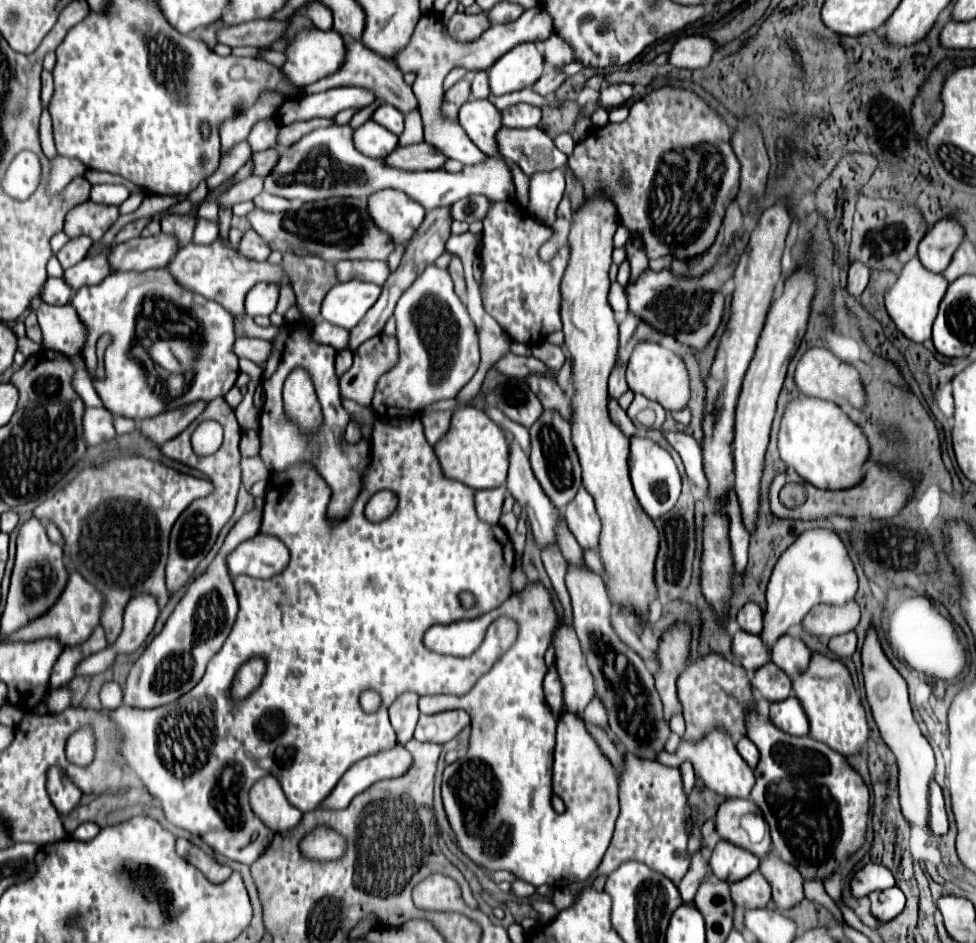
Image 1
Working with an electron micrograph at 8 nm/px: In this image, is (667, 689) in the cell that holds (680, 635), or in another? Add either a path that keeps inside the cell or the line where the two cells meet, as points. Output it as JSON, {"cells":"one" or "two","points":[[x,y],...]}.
{"cells":"one","points":[[676,663]]}

